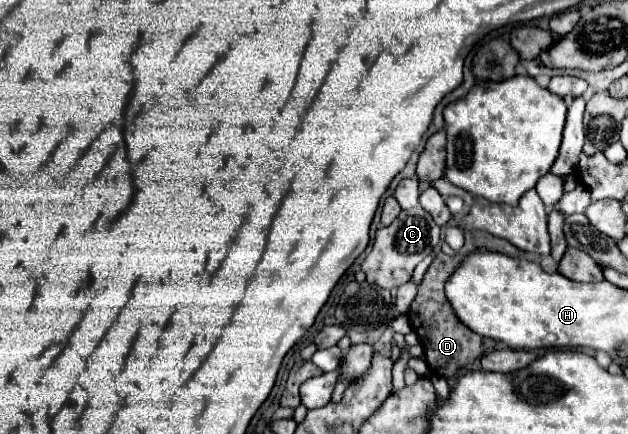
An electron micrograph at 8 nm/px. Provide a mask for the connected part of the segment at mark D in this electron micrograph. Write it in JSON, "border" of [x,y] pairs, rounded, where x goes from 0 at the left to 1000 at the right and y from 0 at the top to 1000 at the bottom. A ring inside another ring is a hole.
{"border":[[[750,532],[740,537],[740,565],[734,569],[734,578],[728,578],[725,592],[715,592],[715,597],[689,597],[689,606],[683,611],[667,666],[664,666],[664,680],[654,698],[654,712],[651,712],[651,735],[654,735],[654,749],[658,749],[658,763],[667,767],[670,776],[670,790],[677,800],[677,823],[680,823],[680,836],[686,846],[686,859],[696,864],[696,869],[709,869],[709,873],[718,873],[728,864],[728,855],[747,836],[753,836],[760,823],[766,823],[775,804],[785,800],[785,786],[782,781],[772,781],[766,772],[756,772],[753,763],[744,763],[744,753],[725,730],[709,675],[705,675],[705,661],[709,661],[709,647],[718,638],[718,629],[728,620],[728,611],[740,597],[740,588],[753,574],[779,574],[779,578],[791,578],[791,583],[804,583],[811,592],[826,592],[830,578],[820,574],[820,565],[814,565],[811,555],[804,551],[795,551],[788,541],[779,541],[772,532],[763,532],[763,541],[753,541]]]}

